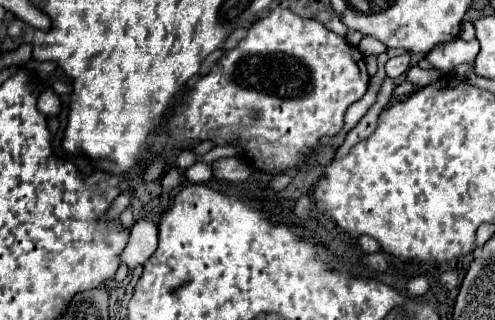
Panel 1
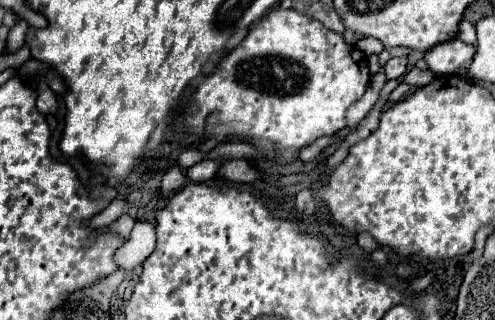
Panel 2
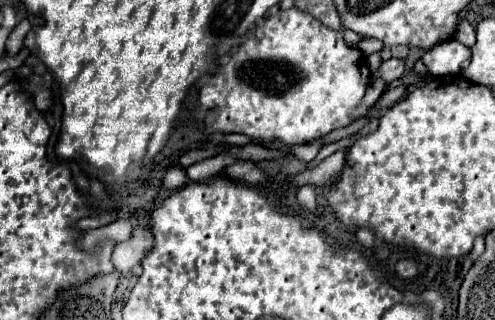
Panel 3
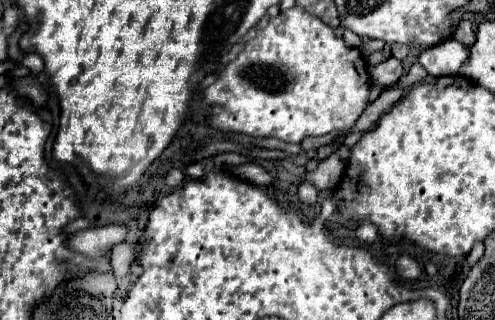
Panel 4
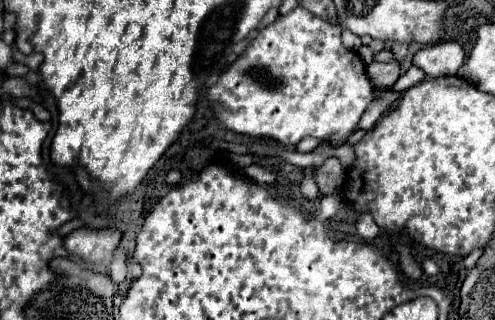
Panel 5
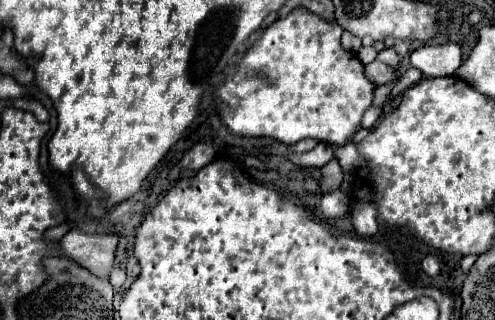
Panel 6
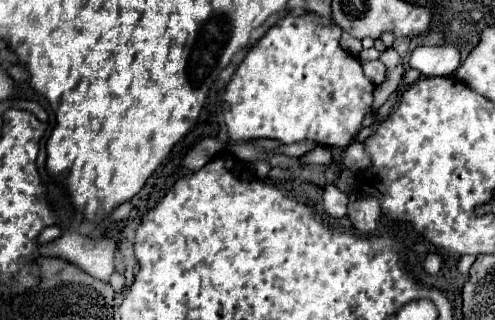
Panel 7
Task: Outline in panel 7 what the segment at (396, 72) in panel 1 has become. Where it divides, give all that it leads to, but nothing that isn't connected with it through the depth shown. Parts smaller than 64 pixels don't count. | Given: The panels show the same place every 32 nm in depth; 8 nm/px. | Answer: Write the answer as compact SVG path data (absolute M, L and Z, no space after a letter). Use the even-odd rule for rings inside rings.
M372 60L372 62L364 62L362 64L364 74L368 80L372 80L376 86L382 84L386 80L386 66L380 60Z

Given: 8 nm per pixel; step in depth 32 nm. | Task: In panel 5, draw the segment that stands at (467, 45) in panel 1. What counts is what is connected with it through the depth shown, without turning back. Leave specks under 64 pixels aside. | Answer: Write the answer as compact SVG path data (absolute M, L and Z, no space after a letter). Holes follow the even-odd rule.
M448 40L422 48L414 56L414 64L422 68L428 76L438 78L438 76L454 76L458 68L464 64L464 58L466 54L462 44L458 44L456 40Z

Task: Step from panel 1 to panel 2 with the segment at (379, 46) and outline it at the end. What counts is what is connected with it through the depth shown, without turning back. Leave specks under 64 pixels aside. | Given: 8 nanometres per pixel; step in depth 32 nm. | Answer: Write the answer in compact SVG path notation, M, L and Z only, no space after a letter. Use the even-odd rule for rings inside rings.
M362 38L362 40L358 40L358 50L360 52L364 52L366 56L370 56L370 54L380 54L382 50L384 50L384 44L380 42L380 40L376 40L376 38Z

